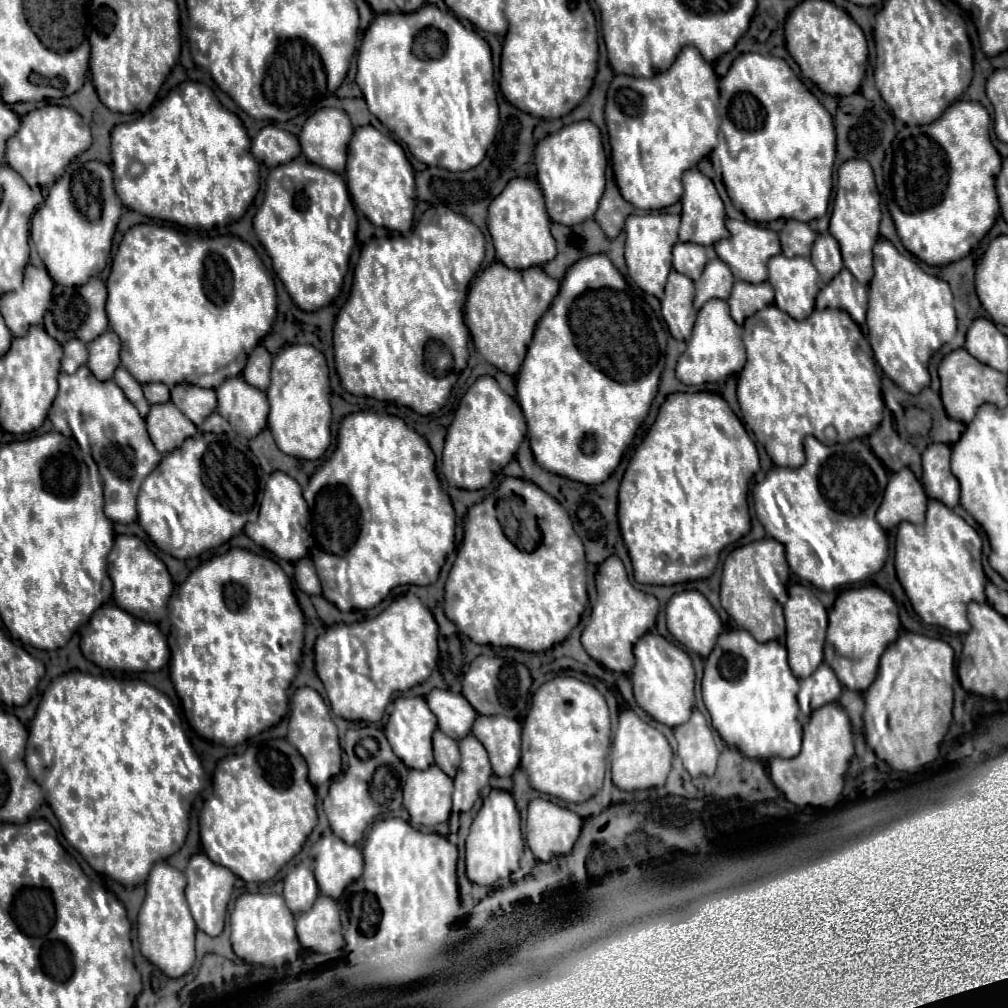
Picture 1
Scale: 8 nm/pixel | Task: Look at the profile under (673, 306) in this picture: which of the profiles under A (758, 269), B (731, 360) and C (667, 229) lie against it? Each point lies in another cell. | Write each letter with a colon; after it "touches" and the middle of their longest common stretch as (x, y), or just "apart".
A: apart
B: touches (692, 326)
C: touches (665, 284)

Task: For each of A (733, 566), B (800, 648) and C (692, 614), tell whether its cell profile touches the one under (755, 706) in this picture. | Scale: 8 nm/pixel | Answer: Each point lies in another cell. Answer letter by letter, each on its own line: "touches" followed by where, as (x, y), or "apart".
A: touches (756, 639)
B: touches (790, 670)
C: touches (715, 643)

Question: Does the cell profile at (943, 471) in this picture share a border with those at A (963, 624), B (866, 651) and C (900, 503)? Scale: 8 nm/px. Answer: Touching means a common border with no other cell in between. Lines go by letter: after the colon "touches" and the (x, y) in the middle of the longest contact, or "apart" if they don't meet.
A: touches (942, 502)
B: apart
C: touches (924, 489)

